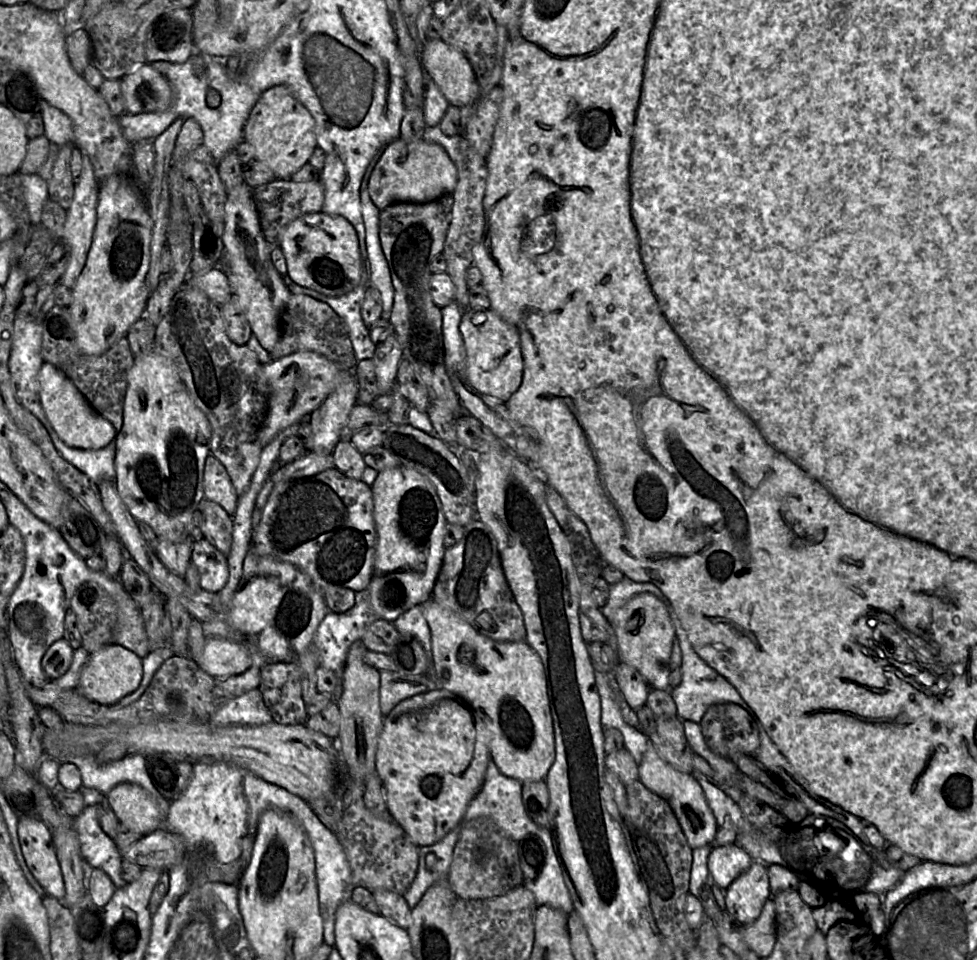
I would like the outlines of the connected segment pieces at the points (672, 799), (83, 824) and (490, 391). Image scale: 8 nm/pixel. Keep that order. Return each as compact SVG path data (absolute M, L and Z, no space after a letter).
M652 746L649 747L642 762L638 765L638 770L638 780L650 791L667 801L681 826L690 848L696 849L712 845L719 827L696 779L691 774L677 771L665 763Z
M86 806L74 818L73 826L77 831L83 858L92 868L103 870L116 888L128 883L122 877L122 856L112 838L101 828L98 820L98 807Z
M492 309L463 311L459 330L466 348L465 382L482 396L492 396L508 402L520 388L524 375L524 360L517 329Z

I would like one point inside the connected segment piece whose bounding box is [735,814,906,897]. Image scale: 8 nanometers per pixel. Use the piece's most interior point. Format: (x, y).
(820, 850)

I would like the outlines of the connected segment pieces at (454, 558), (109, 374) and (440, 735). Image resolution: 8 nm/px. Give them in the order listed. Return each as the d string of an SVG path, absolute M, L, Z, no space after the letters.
M478 519L463 527L463 536L454 546L445 548L442 566L430 599L470 624L478 633L495 641L525 641L523 614L505 579L496 539L490 528Z
M55 305L43 320L42 355L68 376L94 410L111 422L116 433L123 425L124 400L128 374L134 355L126 335L119 338L101 355L87 355L78 347L68 306Z
M438 687L433 691L416 694L401 701L384 717L383 727L379 735L375 753L375 768L382 781L385 802L391 814L391 820L405 831L409 839L417 847L432 845L440 841L450 830L461 822L469 803L480 792L490 759L485 725L476 710L462 697Z

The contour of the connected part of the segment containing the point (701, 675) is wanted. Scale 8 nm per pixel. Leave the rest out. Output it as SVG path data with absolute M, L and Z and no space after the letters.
M671 612L670 616L682 651L682 664L680 667L682 671L682 681L679 686L670 690L677 708L677 717L682 721L687 720L700 724L706 710L712 704L734 703L744 708L754 719L757 718L759 721L753 709L744 701L737 689L725 677L707 665L694 651L678 617L673 612Z

